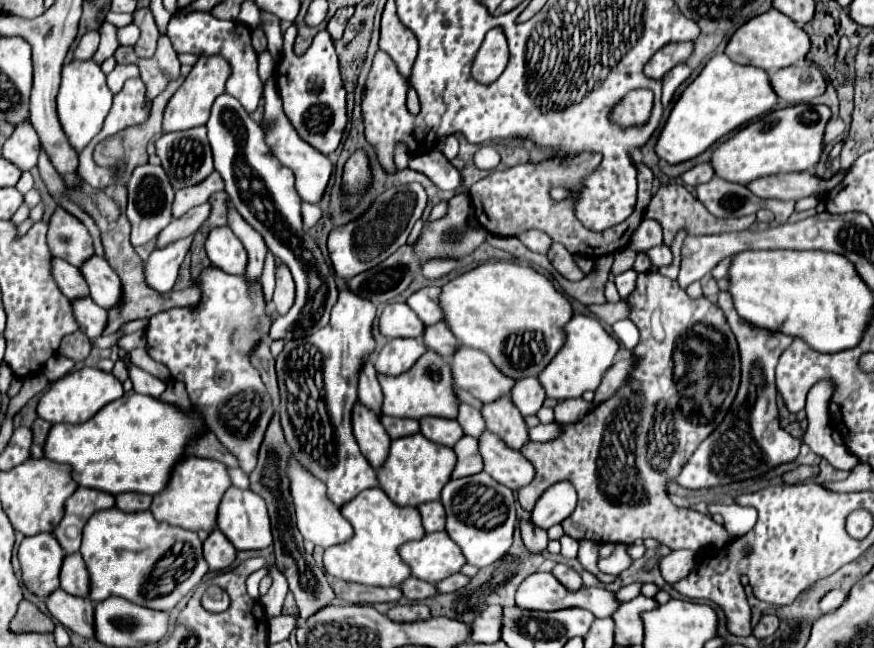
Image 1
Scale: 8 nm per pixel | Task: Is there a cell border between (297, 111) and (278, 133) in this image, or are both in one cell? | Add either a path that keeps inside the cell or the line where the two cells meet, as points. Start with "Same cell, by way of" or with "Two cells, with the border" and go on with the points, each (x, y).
Two cells, with the border (274, 77), (280, 99), (283, 103), (283, 110), (296, 128), (298, 135), (306, 143), (321, 151), (325, 156), (330, 157)

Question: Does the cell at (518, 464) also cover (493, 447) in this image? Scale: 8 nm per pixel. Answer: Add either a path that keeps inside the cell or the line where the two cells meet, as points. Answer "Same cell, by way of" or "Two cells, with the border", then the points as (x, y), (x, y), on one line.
Same cell, by way of (506, 453)

